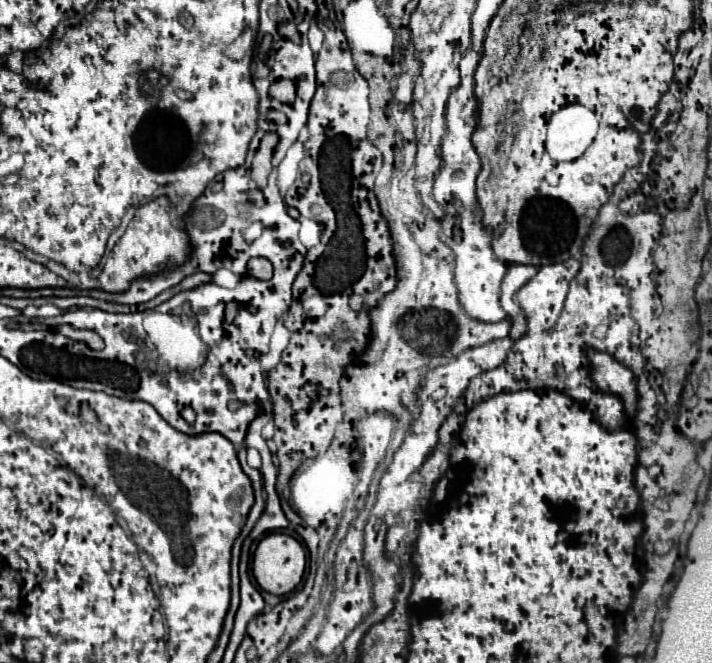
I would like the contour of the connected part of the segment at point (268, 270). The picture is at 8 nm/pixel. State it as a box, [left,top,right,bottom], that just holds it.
[247,258,273,280]

